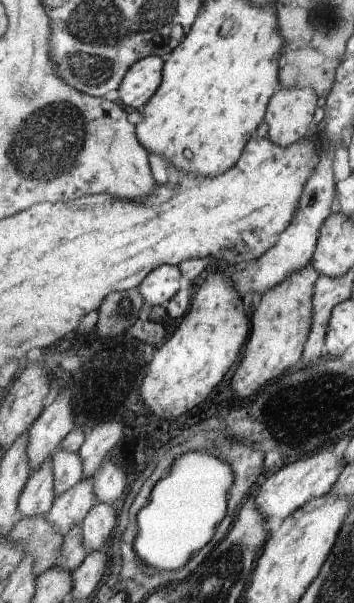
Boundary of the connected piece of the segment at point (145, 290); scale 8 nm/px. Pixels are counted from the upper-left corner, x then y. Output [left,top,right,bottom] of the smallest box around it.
[138,265,183,307]

